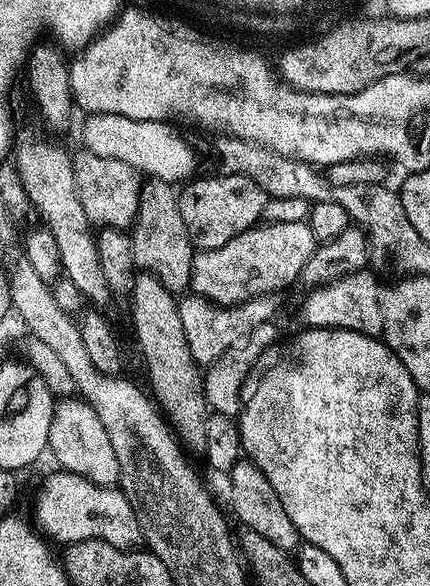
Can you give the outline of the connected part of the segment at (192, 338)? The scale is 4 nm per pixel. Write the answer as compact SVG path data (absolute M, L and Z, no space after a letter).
M267 293L240 301L237 305L217 305L205 297L181 296L178 304L182 315L182 331L186 331L186 343L190 343L190 355L194 355L196 364L201 367L214 364L230 347L234 347L234 343L250 335L250 331L269 324L280 309L280 299L280 293Z

